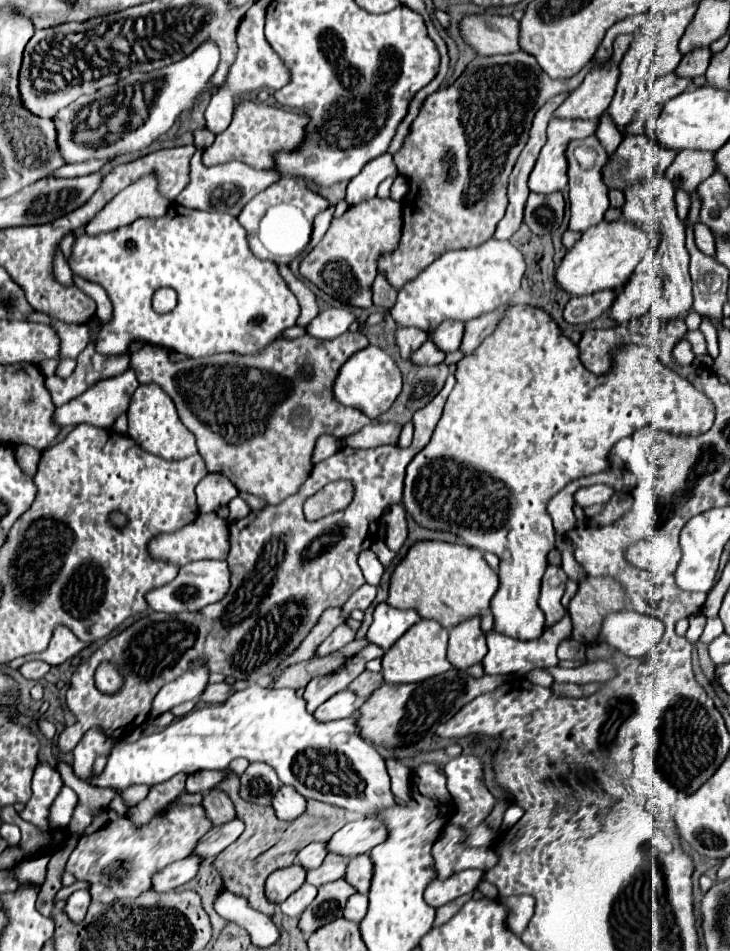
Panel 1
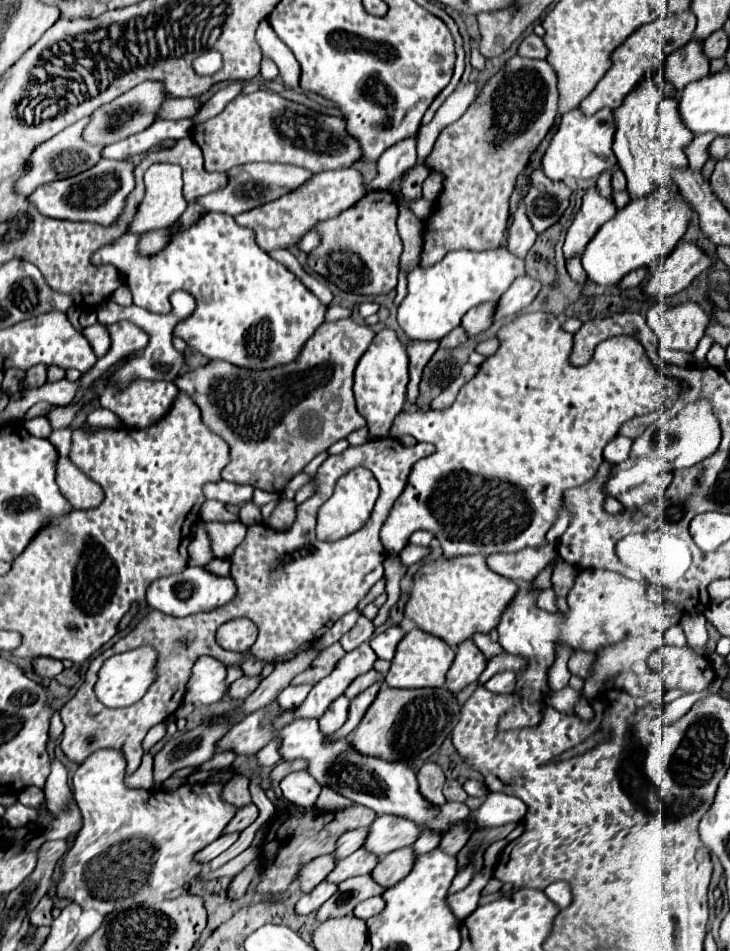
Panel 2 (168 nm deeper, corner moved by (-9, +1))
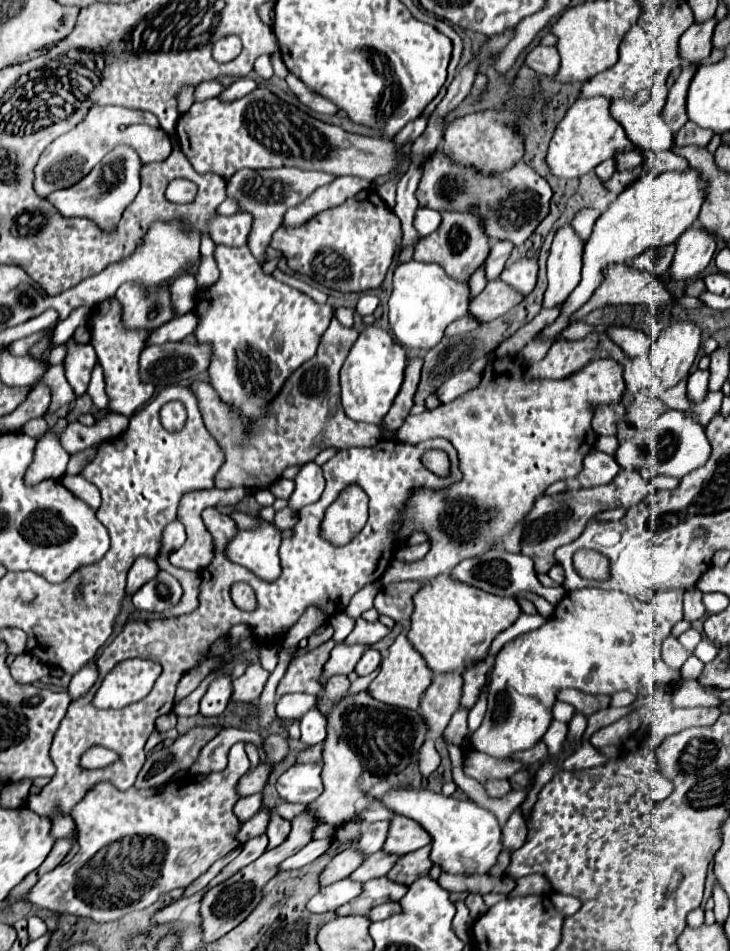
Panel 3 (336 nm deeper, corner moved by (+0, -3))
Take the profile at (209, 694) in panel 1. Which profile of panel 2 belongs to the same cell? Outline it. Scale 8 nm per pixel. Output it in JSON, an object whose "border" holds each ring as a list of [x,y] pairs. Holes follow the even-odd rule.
{"border":[[[243,675],[241,679],[237,679],[233,685],[229,685],[229,697],[233,697],[233,699],[247,699],[255,689],[257,689],[257,685],[261,683],[261,675],[257,675],[257,677],[247,677],[247,675]]]}

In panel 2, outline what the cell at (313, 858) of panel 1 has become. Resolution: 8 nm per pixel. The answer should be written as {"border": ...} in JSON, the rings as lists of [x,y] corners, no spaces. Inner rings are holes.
{"border":[[[361,827],[361,829],[353,829],[351,833],[345,833],[343,837],[339,837],[339,845],[335,849],[335,857],[341,859],[341,857],[347,857],[351,853],[355,853],[357,849],[361,849],[365,845],[365,839],[369,835],[369,829],[367,827]]]}

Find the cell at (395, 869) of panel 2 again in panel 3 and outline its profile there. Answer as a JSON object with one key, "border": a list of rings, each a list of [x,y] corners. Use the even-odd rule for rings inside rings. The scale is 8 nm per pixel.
{"border":[[[430,845],[402,855],[398,859],[398,865],[394,865],[394,869],[390,869],[390,875],[386,877],[390,877],[390,881],[400,881],[402,885],[410,885],[414,879],[428,875],[428,869],[432,867],[428,855],[430,855]]]}

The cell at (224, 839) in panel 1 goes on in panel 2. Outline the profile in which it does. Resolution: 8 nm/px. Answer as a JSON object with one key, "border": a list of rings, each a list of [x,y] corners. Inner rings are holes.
{"border":[[[253,803],[237,809],[237,813],[235,813],[235,817],[231,819],[231,823],[227,825],[225,833],[233,833],[233,831],[243,831],[243,829],[247,829],[247,827],[257,819],[257,815],[259,815],[259,809],[257,809]]]}

